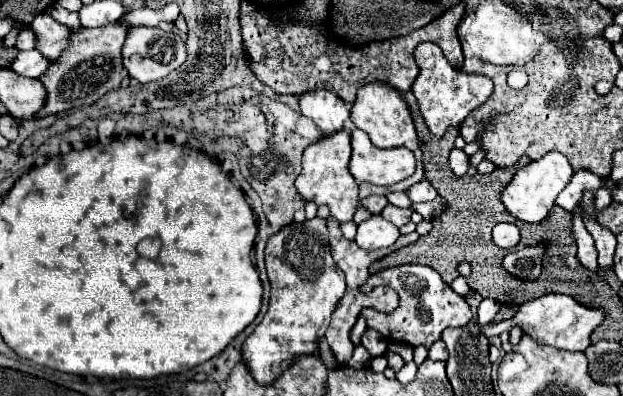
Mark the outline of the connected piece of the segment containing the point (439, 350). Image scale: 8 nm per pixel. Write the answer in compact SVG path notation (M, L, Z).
M442 341L434 343L434 345L430 347L430 351L428 351L428 357L430 357L432 361L446 361L446 359L448 359L448 351L446 351L446 345L444 345Z

